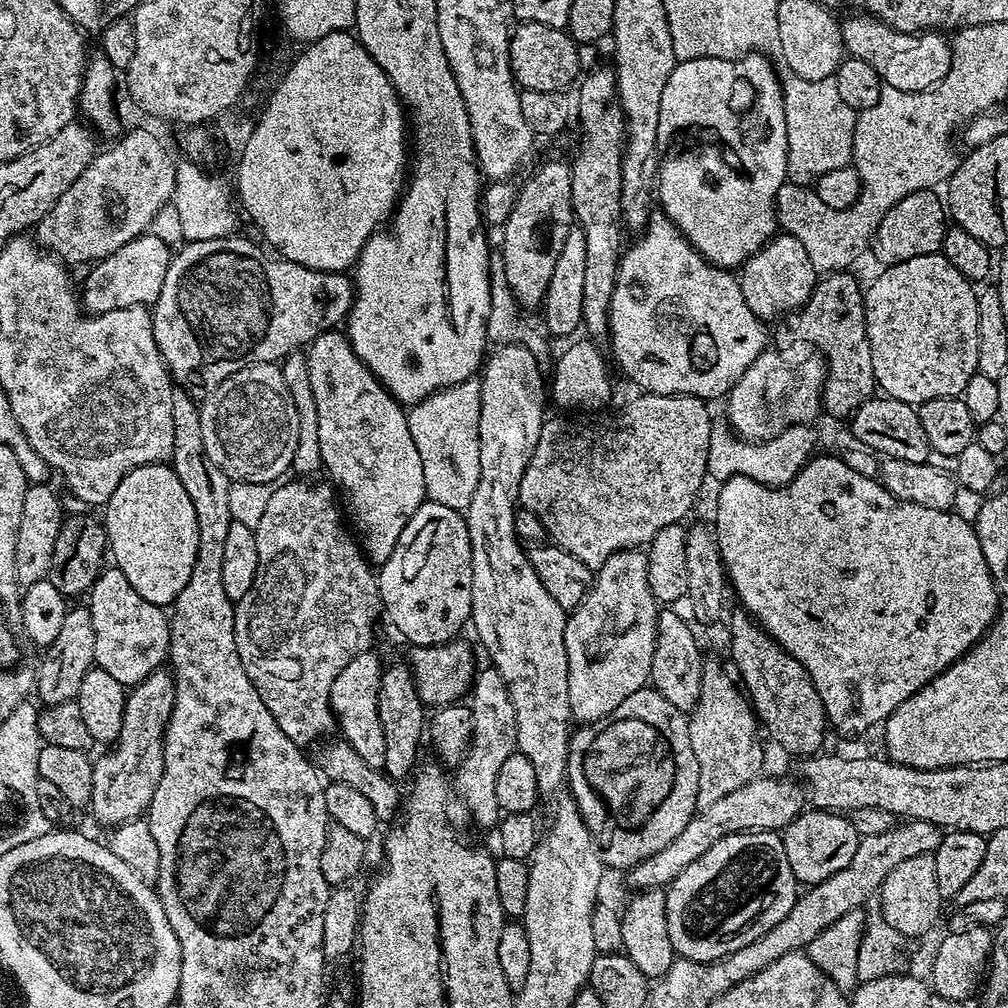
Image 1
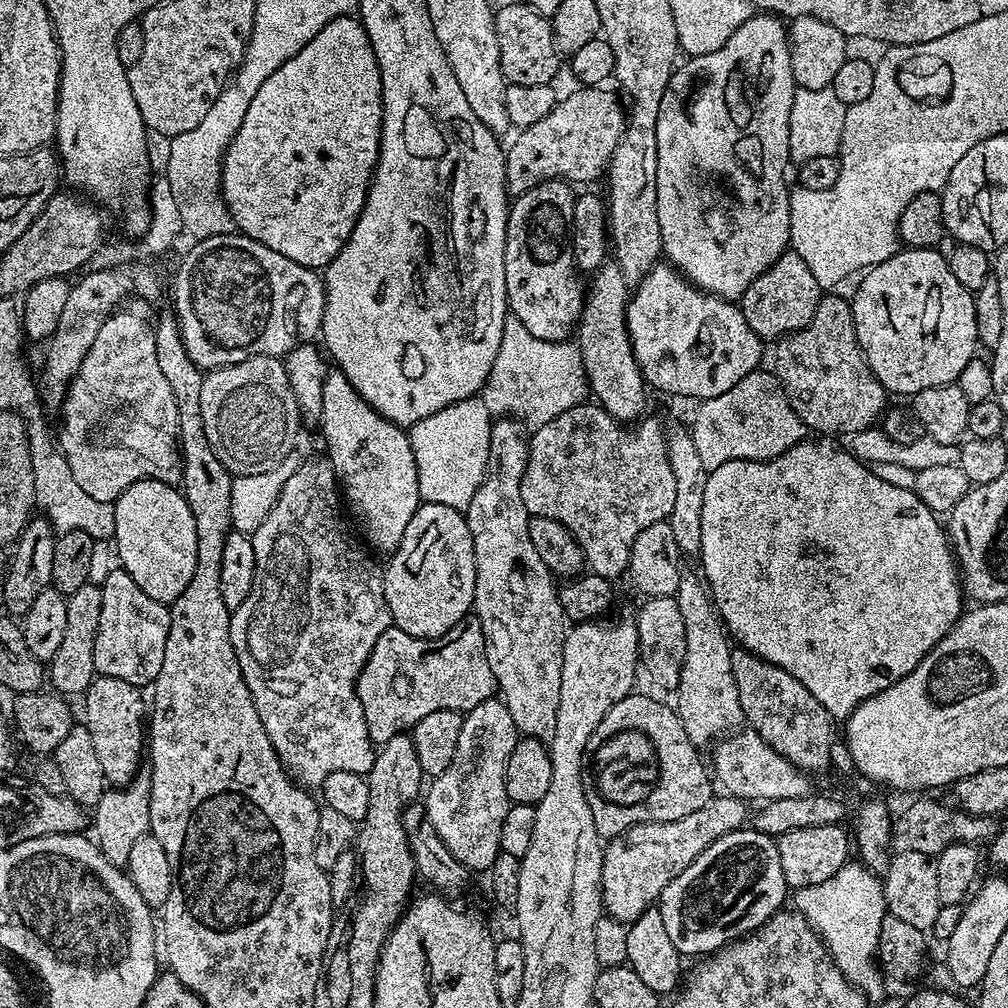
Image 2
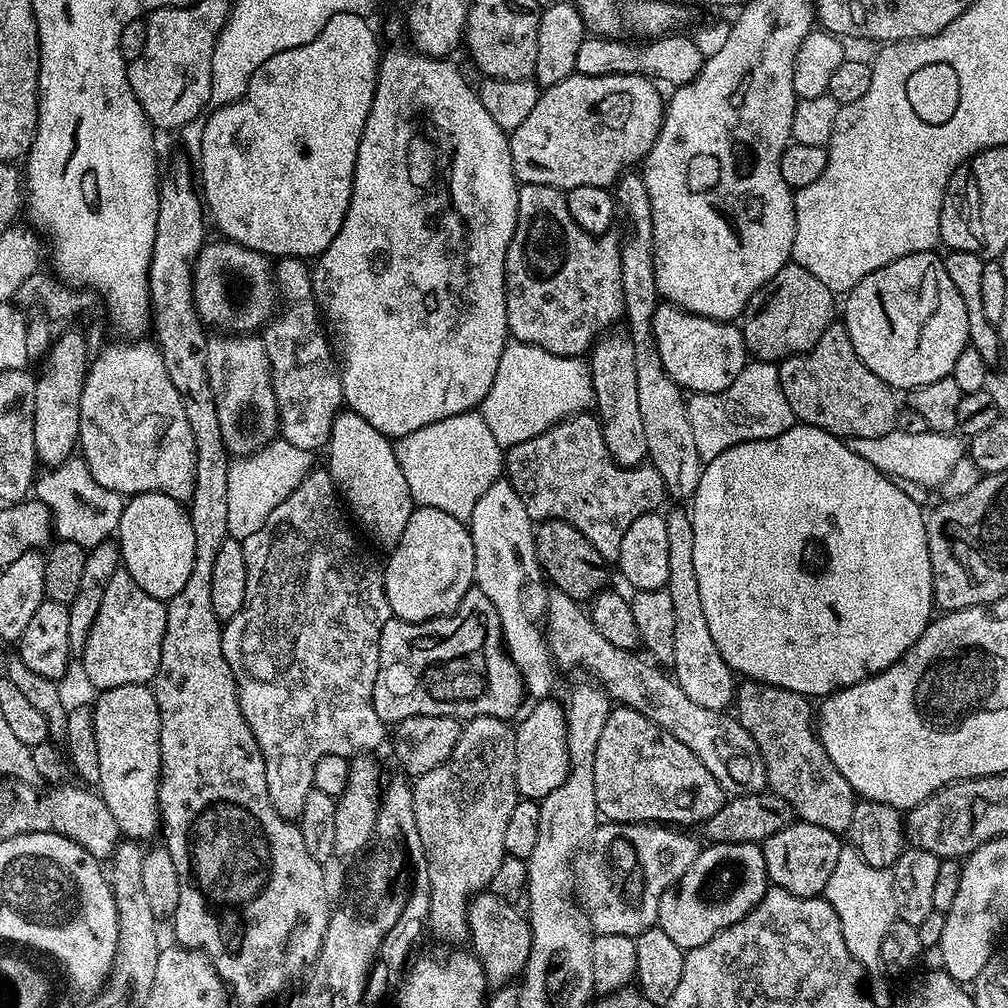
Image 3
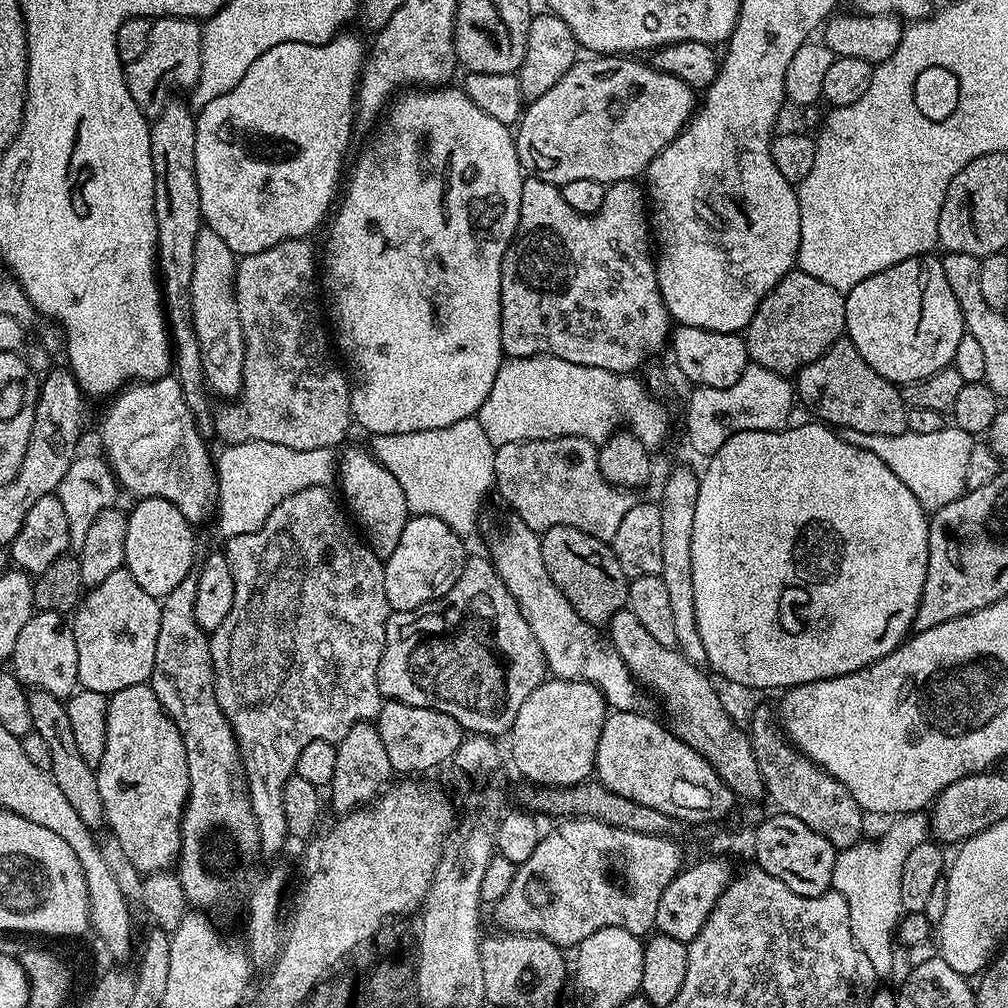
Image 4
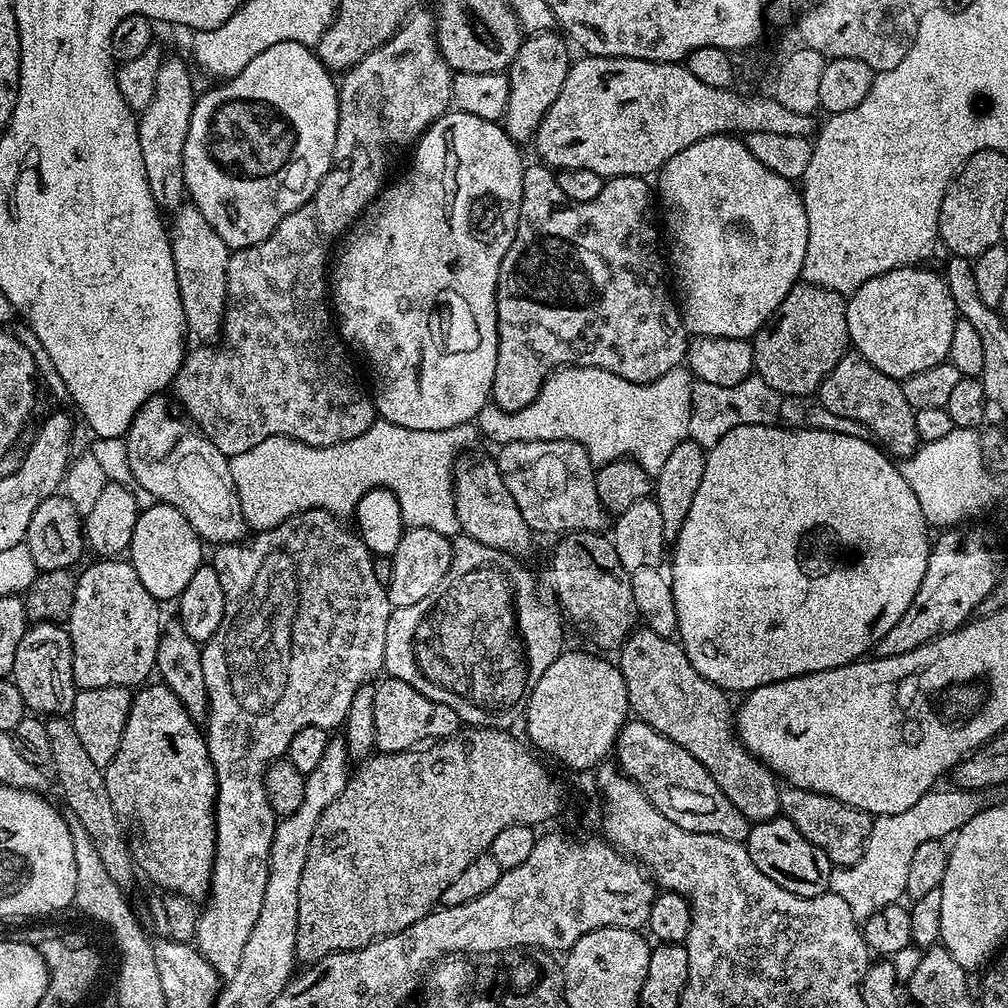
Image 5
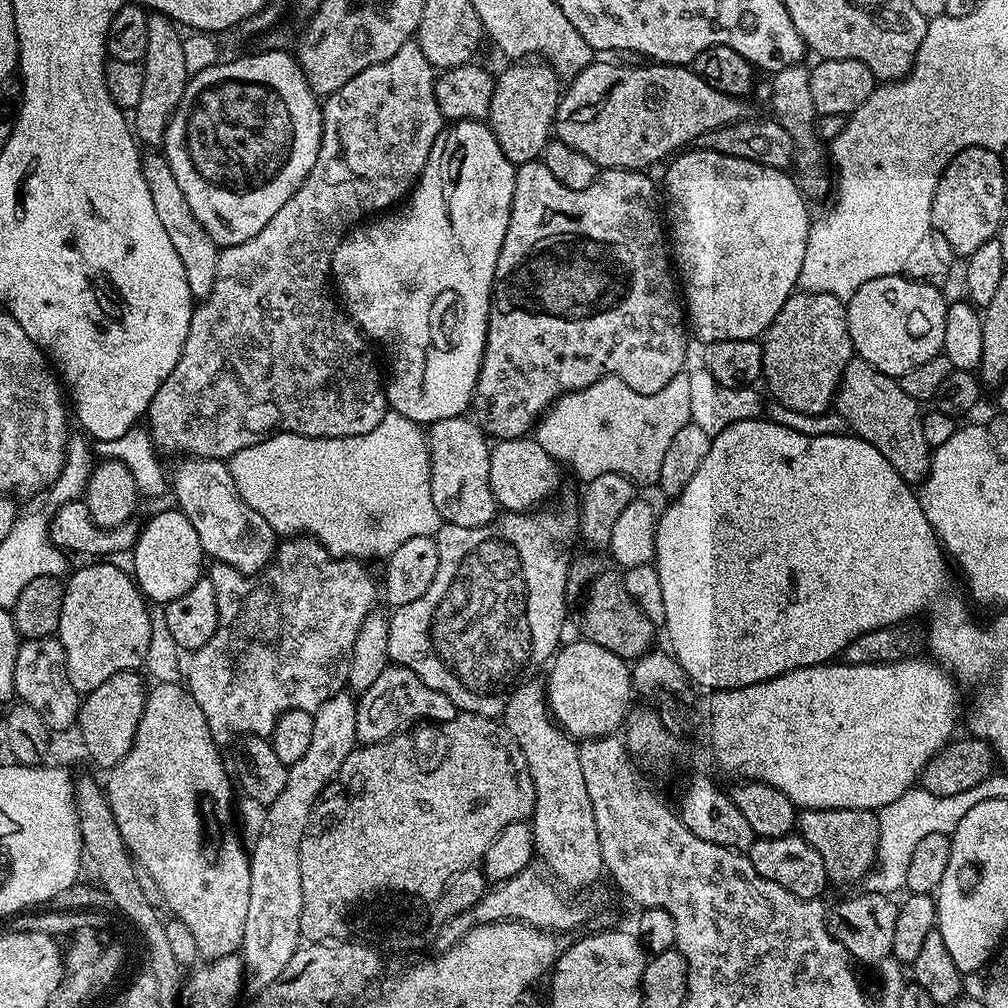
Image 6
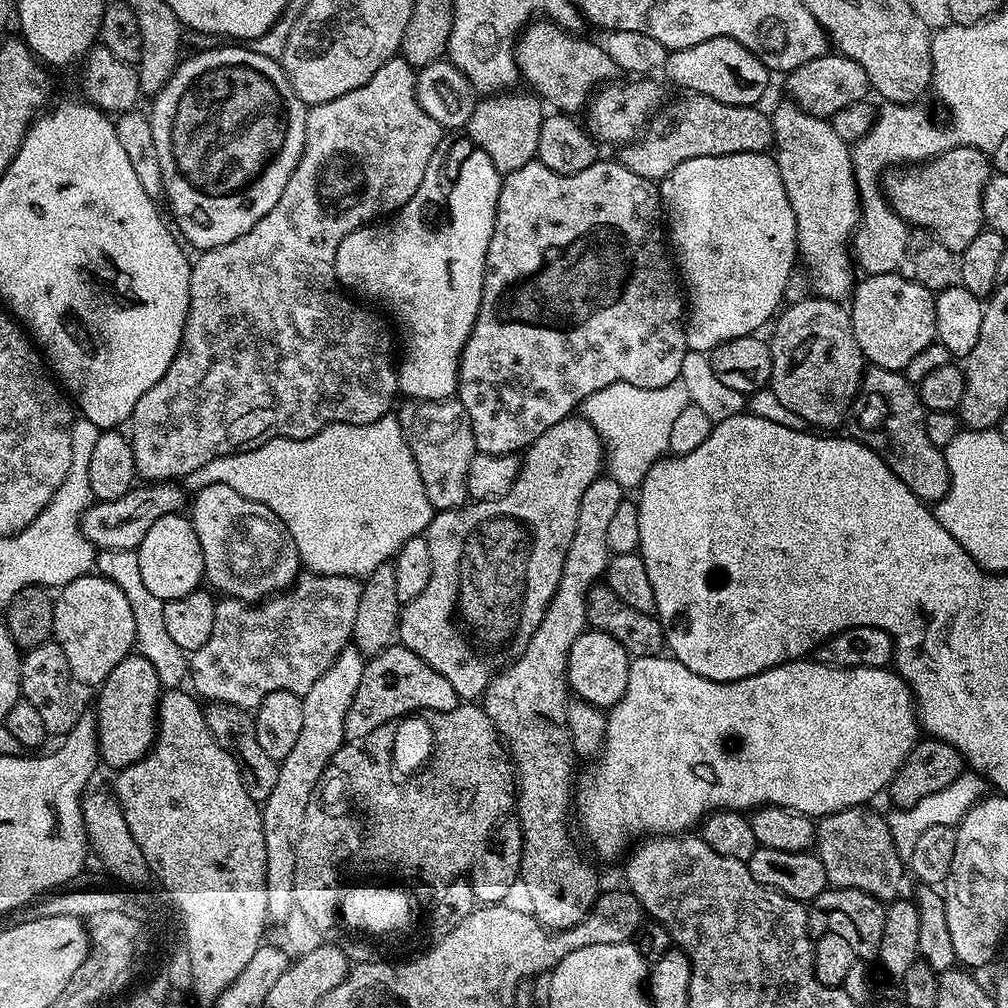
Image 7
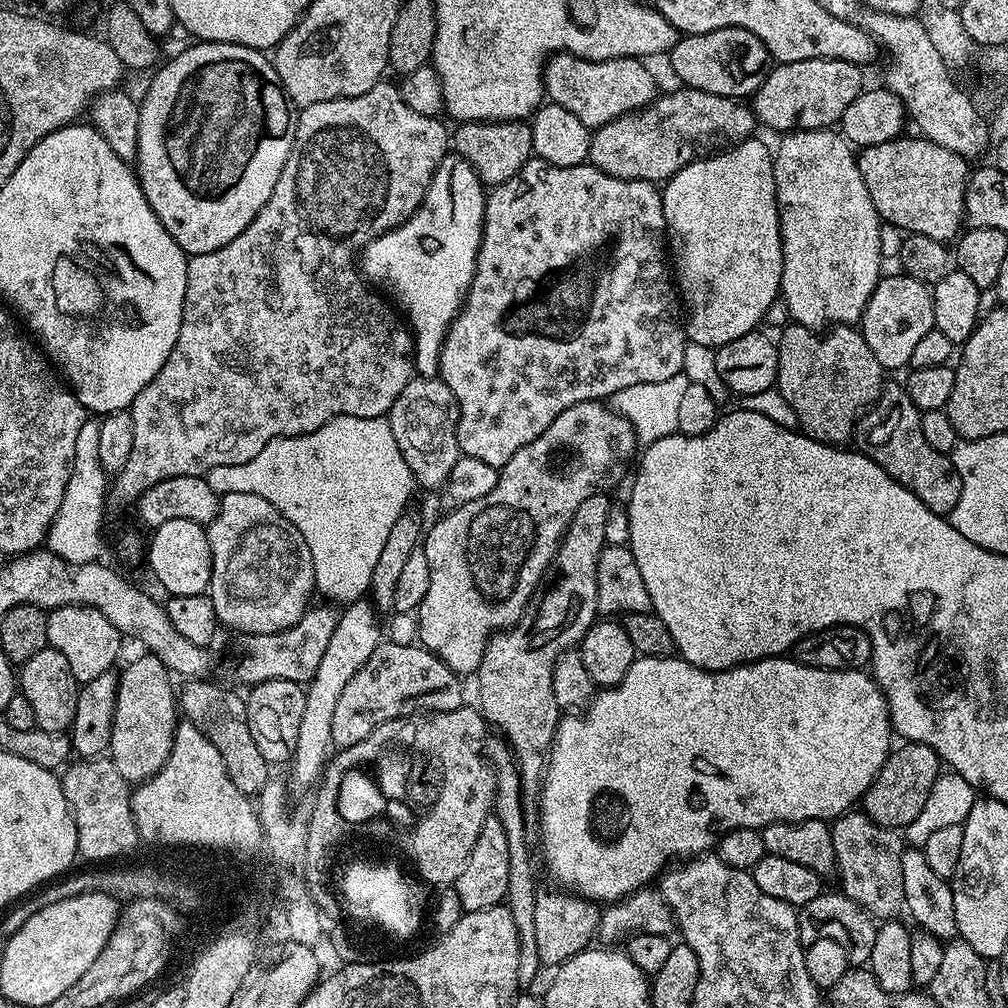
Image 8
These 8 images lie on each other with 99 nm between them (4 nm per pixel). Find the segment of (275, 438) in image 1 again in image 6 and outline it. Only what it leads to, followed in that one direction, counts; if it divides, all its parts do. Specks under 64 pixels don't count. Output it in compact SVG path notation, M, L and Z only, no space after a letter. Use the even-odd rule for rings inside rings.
M148 153L141 161L143 177L146 186L149 187L150 198L153 199L154 210L157 211L158 222L165 227L165 233L169 235L178 258L182 261L183 270L186 272L186 280L190 285L193 297L203 298L208 296L213 288L214 278L217 274L217 258L220 250L218 245L206 234L201 224L194 218L190 206L186 203L186 196L178 187L178 182L173 177L173 171L161 153Z

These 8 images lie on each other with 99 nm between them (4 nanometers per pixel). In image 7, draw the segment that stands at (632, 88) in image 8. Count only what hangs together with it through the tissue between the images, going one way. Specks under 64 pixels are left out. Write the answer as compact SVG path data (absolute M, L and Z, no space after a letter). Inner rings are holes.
M536 18L516 38L516 65L523 83L539 95L545 105L553 104L560 114L576 114L587 105L595 89L609 83L618 69L595 39L583 40L550 20Z

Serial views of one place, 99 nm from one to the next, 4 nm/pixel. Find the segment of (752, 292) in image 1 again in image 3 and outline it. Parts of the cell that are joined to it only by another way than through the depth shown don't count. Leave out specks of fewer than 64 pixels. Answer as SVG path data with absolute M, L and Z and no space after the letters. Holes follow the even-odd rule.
M789 262L748 299L742 317L744 345L757 361L779 362L811 350L837 316L838 300L833 292L822 286L810 270Z

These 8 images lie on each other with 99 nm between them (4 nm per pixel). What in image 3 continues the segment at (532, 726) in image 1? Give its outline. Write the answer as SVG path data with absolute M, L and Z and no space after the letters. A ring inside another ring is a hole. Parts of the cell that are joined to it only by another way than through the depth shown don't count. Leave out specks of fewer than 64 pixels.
M507 478L495 480L478 498L478 506L474 506L474 514L470 521L470 531L474 542L474 570L476 571L475 587L479 588L490 602L494 602L494 610L498 610L500 619L500 634L502 643L508 653L508 657L514 662L514 666L520 672L520 679L524 682L524 691L532 698L548 698L553 695L552 687L556 684L556 672L558 665L552 658L552 651L548 645L548 637L545 629L536 619L543 617L548 610L548 592L540 585L542 573L540 563L536 557L536 534L534 521L526 514L526 506L514 490L514 486Z

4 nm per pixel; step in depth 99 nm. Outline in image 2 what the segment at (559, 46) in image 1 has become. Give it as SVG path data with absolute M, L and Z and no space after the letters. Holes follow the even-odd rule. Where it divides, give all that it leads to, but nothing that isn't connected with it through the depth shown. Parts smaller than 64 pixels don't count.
M527 2L504 4L501 8L499 5L495 13L498 54L505 81L518 86L552 84L562 63L562 57L556 50L551 19L534 10Z

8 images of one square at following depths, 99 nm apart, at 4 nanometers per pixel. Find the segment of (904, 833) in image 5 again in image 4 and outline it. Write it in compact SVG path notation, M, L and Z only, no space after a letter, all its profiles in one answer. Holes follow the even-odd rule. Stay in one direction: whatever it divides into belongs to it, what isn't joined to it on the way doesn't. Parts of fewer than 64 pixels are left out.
M923 811L905 812L897 815L896 820L884 833L880 840L861 839L860 843L842 848L837 851L834 862L834 874L832 875L832 888L846 898L846 906L850 906L850 930L854 934L854 942L870 958L870 966L874 966L877 977L884 978L892 972L892 944L894 945L894 933L896 925L904 912L902 906L902 865L914 850L914 846L925 843L930 836L930 820Z

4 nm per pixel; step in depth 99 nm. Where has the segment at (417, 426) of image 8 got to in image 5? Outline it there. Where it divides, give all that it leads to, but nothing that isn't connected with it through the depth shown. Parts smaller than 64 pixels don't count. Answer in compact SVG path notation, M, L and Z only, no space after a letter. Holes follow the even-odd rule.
M491 455L467 456L457 463L452 482L461 533L482 542L482 546L490 546L517 558L523 557L523 552L532 544L534 533L526 526L522 510L514 506L514 498L510 490L506 490L506 482L502 482L495 459Z

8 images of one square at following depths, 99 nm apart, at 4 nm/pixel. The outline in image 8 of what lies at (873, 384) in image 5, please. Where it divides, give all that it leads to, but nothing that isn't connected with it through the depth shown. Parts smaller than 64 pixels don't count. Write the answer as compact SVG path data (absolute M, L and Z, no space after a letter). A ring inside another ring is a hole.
M885 383L876 403L864 413L864 425L857 427L854 440L860 443L857 444L859 451L878 462L890 478L906 486L906 490L913 492L926 507L934 510L934 514L948 518L954 506L958 506L958 498L962 498L962 478L951 455L934 450L934 446L926 442L922 435L921 415L920 409L910 402L910 394L903 383Z

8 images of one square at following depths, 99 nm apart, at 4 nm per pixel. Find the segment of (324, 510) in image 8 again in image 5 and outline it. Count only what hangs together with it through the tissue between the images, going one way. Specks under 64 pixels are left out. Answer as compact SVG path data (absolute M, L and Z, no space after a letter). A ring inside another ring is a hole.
M377 419L370 430L366 430L366 434L358 434L358 438L350 438L350 442L315 448L288 436L275 436L231 457L230 463L234 486L238 490L238 502L242 506L244 520L253 533L270 530L286 522L286 518L311 508L321 508L337 518L351 517L366 493L382 488L385 492L394 494L408 528L429 528L438 530L438 534L443 536L455 538L461 535L461 530L456 513L456 499L452 493L454 469L458 457L468 450L463 448L470 447L475 440L478 440L478 432L471 423L447 430L406 430L406 426L394 426Z

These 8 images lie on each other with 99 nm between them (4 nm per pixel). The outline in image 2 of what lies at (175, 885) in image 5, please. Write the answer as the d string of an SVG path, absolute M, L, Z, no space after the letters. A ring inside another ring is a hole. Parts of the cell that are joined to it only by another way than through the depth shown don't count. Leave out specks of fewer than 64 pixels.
M97 675L82 696L82 723L90 730L104 779L112 786L127 784L138 771L140 755L146 752L146 696L140 692L143 691L130 682Z

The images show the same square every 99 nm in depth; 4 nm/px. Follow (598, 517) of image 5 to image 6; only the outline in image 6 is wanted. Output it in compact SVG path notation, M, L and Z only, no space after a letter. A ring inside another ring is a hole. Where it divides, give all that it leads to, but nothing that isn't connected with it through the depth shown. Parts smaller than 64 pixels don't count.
M535 438L502 440L493 443L490 451L490 490L504 512L531 512L555 494L560 484L561 465L538 446Z

